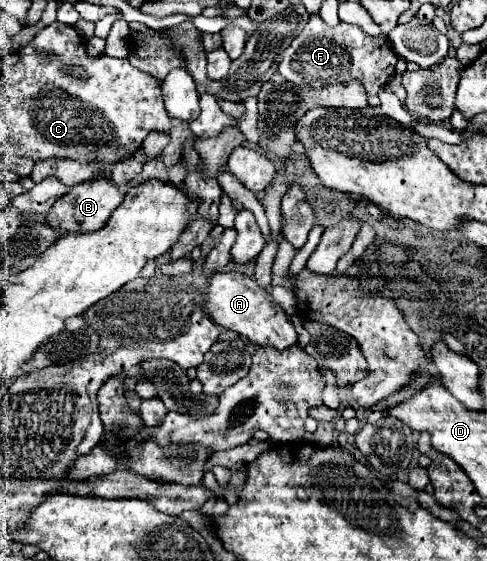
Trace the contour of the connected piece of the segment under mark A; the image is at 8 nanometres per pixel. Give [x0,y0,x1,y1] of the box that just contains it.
[207,272,297,350]

